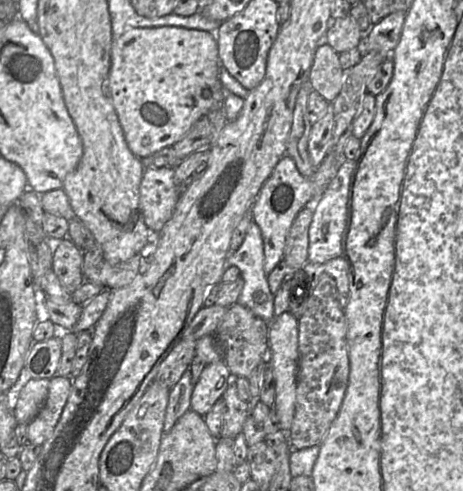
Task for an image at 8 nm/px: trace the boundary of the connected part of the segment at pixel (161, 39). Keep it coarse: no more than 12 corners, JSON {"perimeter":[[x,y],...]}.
{"perimeter":[[215,32],[113,38],[105,94],[137,157],[222,107]]}

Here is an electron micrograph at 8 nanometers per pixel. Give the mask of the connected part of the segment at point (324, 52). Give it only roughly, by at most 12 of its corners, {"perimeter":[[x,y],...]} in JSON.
{"perimeter":[[322,41],[309,80],[332,103],[344,70],[339,53]]}

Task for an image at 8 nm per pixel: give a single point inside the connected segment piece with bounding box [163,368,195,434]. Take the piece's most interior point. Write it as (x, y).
(179, 402)

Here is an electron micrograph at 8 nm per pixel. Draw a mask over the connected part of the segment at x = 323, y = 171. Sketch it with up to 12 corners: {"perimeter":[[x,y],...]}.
{"perimeter":[[285,154],[252,206],[267,277],[284,261],[298,213],[326,191],[345,159],[327,154],[306,178]]}

